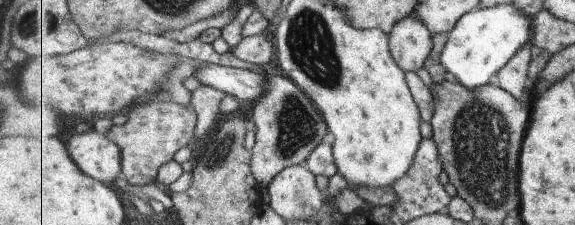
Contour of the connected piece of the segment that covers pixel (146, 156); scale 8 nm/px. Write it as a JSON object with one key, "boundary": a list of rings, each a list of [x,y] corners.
{"boundary":[[[155,95],[149,101],[128,109],[128,121],[123,125],[112,126],[106,133],[122,148],[122,175],[131,185],[158,183],[158,170],[170,162],[175,153],[195,141],[195,128],[198,113],[191,106],[183,105],[175,99]]]}

